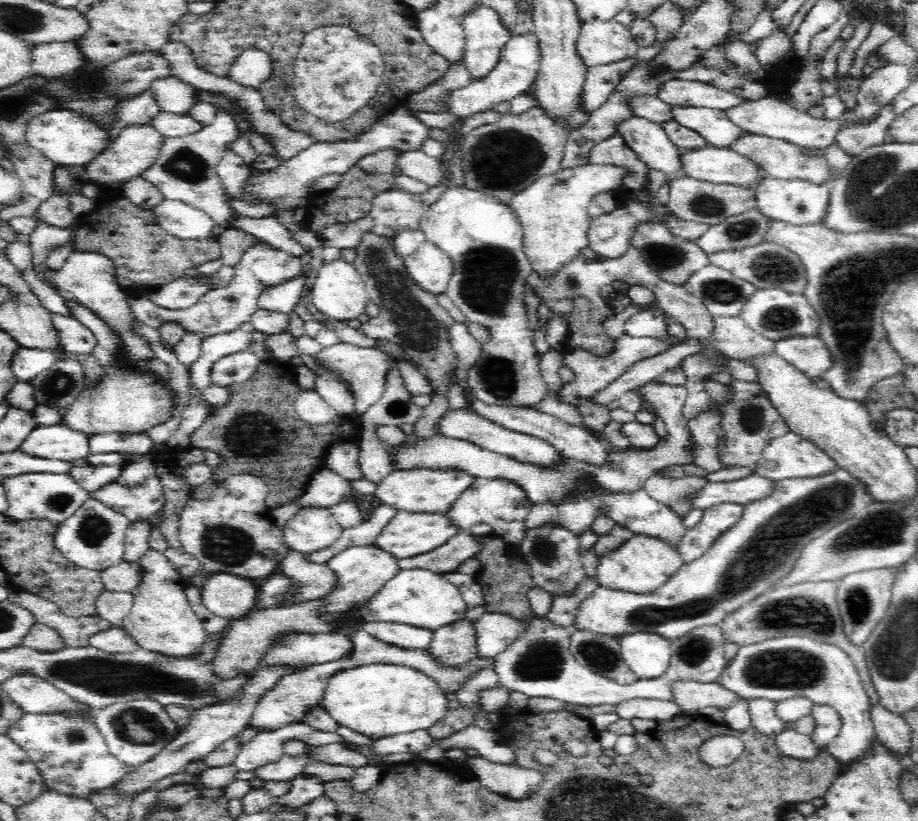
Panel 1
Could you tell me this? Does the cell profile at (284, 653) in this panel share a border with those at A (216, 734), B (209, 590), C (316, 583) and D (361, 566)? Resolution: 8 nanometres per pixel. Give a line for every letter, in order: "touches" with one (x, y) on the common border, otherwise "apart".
A: touches (275, 668)
B: apart
C: apart
D: touches (340, 635)

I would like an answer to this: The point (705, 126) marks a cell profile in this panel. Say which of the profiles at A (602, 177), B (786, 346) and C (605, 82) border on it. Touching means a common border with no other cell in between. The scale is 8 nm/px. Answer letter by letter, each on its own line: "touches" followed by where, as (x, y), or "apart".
A: apart
B: apart
C: apart

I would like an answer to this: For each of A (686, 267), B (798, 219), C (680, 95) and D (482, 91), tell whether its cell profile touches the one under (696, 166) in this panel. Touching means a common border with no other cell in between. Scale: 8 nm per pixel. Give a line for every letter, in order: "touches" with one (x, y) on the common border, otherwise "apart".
A: apart
B: touches (760, 181)
C: apart
D: apart

